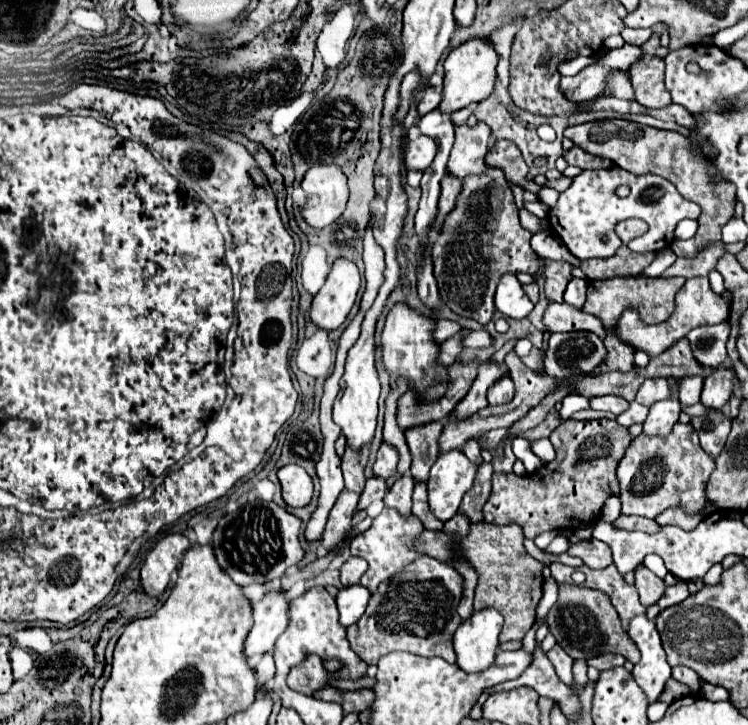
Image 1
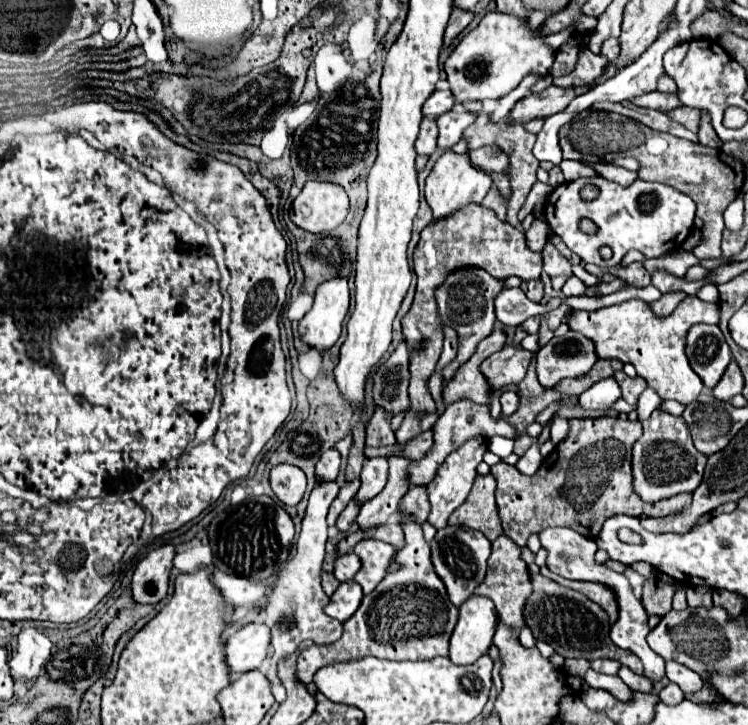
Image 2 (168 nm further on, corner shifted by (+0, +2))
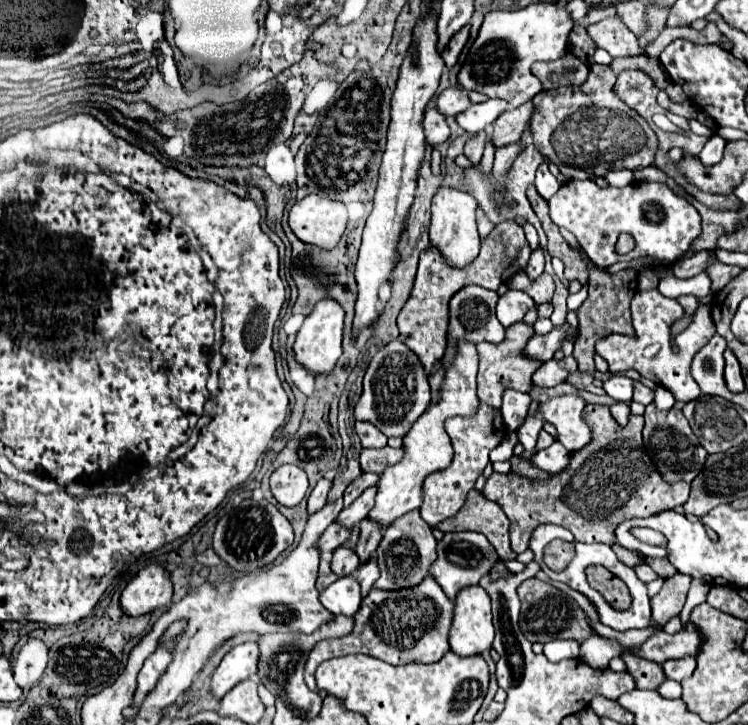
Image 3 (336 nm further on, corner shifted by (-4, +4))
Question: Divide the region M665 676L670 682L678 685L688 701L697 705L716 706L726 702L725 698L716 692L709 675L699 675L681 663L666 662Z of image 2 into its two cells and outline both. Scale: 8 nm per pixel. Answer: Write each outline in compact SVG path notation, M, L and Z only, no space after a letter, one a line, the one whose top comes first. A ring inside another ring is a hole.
M666 662L665 676L670 682L676 683L684 694L696 693L703 687L701 676L681 663Z
M709 675L700 676L703 681L703 687L699 688L696 693L685 694L685 698L697 705L716 706L726 702L725 698L716 692L714 685L709 680Z

